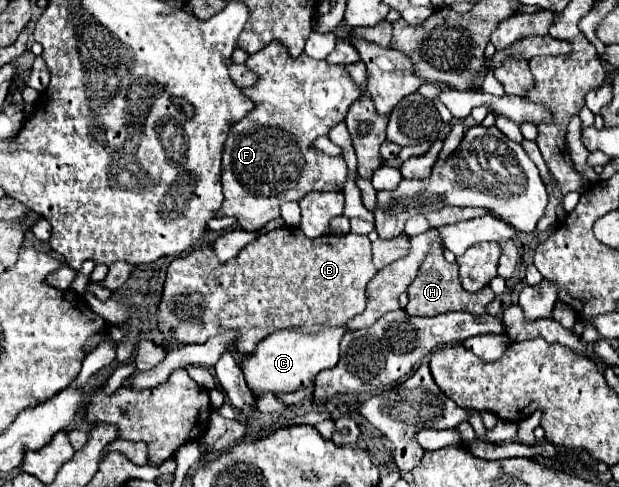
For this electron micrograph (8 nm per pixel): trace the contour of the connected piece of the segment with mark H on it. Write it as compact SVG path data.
M432 250L432 254L428 254L426 262L420 266L418 276L412 280L412 284L408 286L408 306L406 312L412 316L436 316L436 314L444 314L444 312L452 312L452 310L464 310L470 314L486 314L486 304L494 300L494 292L486 286L480 292L466 292L458 280L458 266L456 262L448 264L442 256L442 250Z

